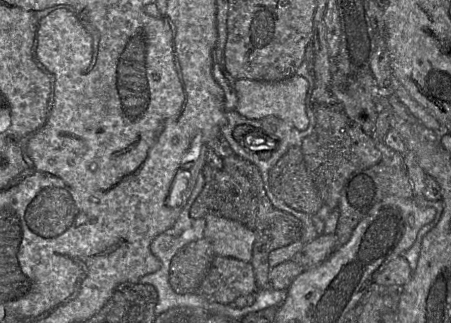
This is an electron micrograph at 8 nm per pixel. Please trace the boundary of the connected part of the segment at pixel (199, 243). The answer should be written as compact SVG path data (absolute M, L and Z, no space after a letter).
M205 237L180 248L170 264L169 282L173 290L179 294L196 292L215 256Z

